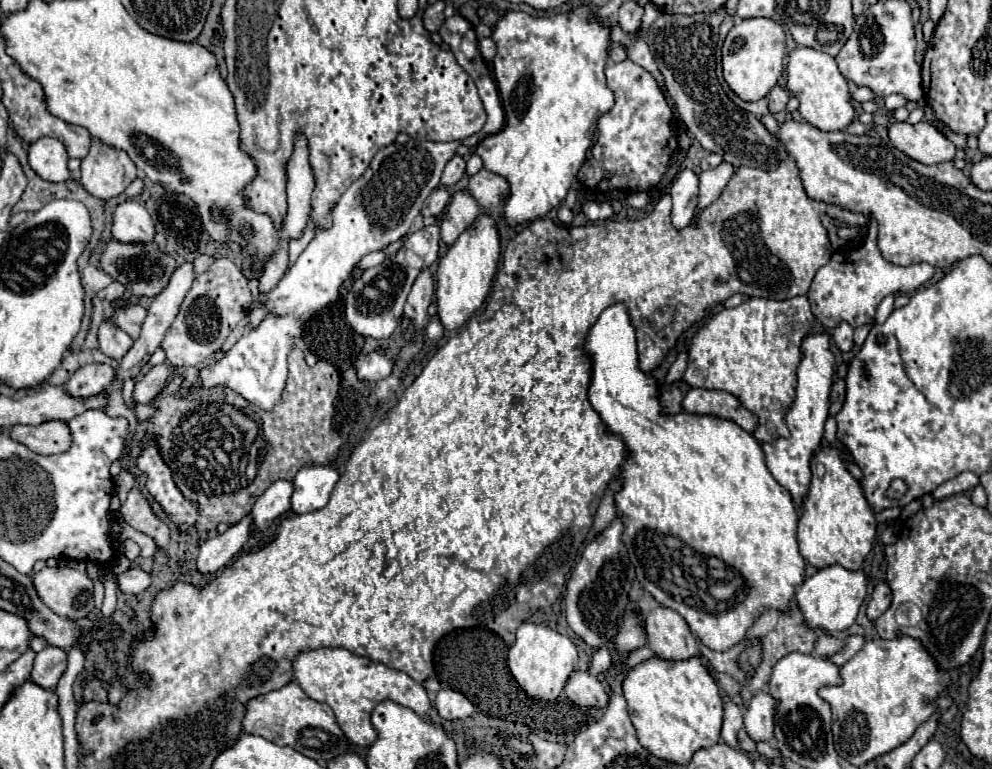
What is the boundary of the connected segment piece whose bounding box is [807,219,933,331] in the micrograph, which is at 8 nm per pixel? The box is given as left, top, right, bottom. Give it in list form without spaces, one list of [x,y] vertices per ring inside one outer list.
[[[871,219],[865,243],[851,253],[833,253],[829,263],[817,271],[807,297],[811,301],[813,315],[827,331],[833,331],[843,321],[851,327],[859,327],[863,323],[873,323],[875,309],[883,297],[897,291],[917,291],[931,279],[931,275],[933,267],[929,263],[901,267],[885,261],[877,247],[877,223]]]

